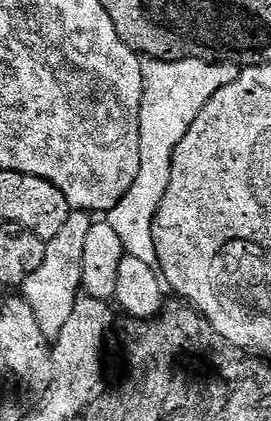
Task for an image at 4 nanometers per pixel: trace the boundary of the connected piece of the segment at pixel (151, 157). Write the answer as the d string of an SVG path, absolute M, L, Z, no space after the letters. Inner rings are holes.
M196 59L187 61L143 60L144 95L140 107L140 171L136 175L136 183L132 183L132 187L124 195L124 199L120 199L120 203L116 203L116 207L109 210L104 217L104 220L112 227L112 231L116 231L116 236L120 239L127 257L135 257L141 259L143 263L157 266L154 216L164 199L164 191L168 191L168 179L172 179L172 155L176 151L180 139L184 139L184 135L188 135L188 127L192 127L192 123L196 123L196 115L200 115L200 111L208 103L208 99L212 99L212 95L216 95L216 91L228 87L228 83L237 79L239 72L240 69L237 65L197 61Z

